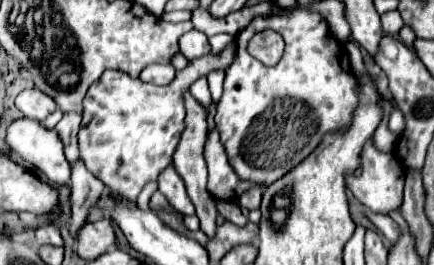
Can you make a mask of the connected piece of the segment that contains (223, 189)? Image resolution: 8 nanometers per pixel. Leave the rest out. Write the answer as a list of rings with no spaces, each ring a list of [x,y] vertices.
[[[213,128],[207,134],[207,142],[205,142],[203,156],[205,156],[205,162],[207,162],[207,170],[209,170],[207,190],[215,198],[219,198],[219,200],[237,200],[243,192],[247,192],[253,186],[265,188],[263,184],[253,184],[253,182],[241,180],[235,174],[235,170],[231,168],[231,164],[227,160],[227,154],[223,150],[223,144],[219,142],[217,128]]]

